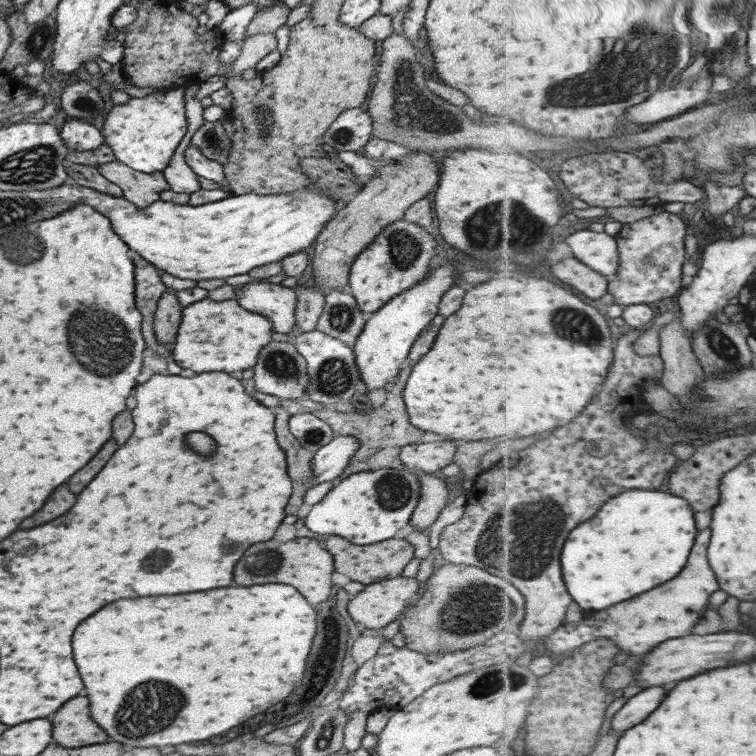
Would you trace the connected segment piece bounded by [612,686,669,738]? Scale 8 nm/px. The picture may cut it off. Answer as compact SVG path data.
M655 686L643 690L637 696L633 696L625 707L621 708L612 722L612 730L619 738L625 735L625 730L641 724L651 712L655 712L661 704L661 700L667 696L667 688Z

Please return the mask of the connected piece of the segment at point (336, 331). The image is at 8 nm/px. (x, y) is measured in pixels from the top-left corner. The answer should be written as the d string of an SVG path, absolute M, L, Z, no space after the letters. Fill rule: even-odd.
M333 291L324 294L324 305L316 329L353 346L365 324L363 312L357 308L350 292Z

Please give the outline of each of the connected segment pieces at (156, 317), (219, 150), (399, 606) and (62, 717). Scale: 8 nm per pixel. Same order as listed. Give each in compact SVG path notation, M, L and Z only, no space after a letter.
M165 290L161 293L159 302L156 302L156 309L152 317L153 334L159 342L171 342L177 326L179 326L179 316L181 316L181 308L175 300L173 294L169 294L173 290Z
M221 120L204 121L198 126L188 144L196 146L205 158L223 166L227 162L232 140L227 139Z
M400 575L364 585L347 603L347 612L361 628L380 630L401 616L417 597L418 581Z
M77 696L67 700L51 718L53 738L65 748L81 748L91 744L106 743L109 738L91 718L89 700Z

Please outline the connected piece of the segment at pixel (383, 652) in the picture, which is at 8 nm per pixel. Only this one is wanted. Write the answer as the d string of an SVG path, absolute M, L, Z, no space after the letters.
M504 631L491 635L491 638L480 642L479 646L467 650L454 650L453 652L433 652L431 654L413 652L413 649L395 647L390 639L383 639L377 647L376 653L358 665L351 677L349 686L340 701L336 702L337 708L346 715L347 720L343 727L342 747L347 751L360 749L360 741L366 735L365 724L367 715L379 709L401 709L417 696L420 696L431 686L449 682L455 676L473 672L477 668L497 663L515 663L524 661L527 656L527 642L519 631Z

